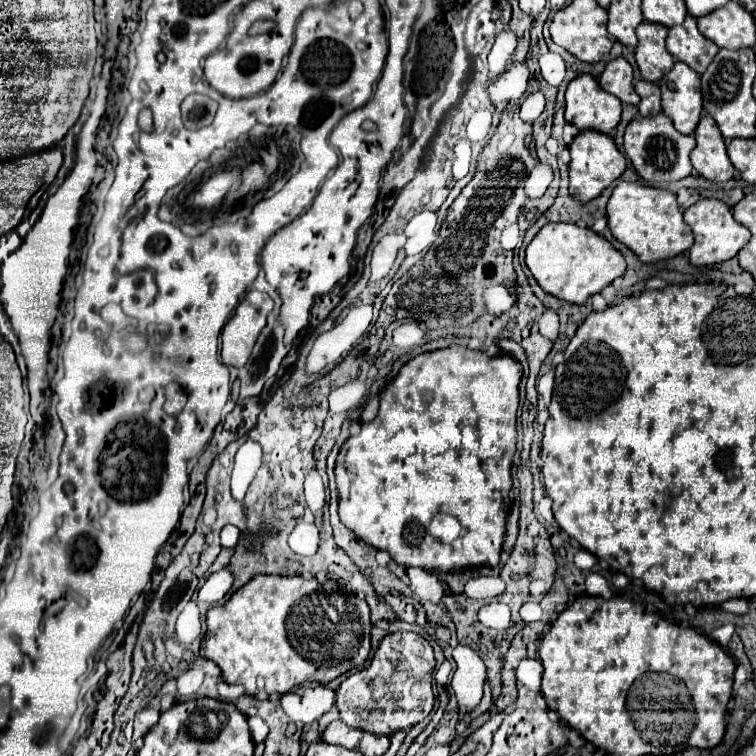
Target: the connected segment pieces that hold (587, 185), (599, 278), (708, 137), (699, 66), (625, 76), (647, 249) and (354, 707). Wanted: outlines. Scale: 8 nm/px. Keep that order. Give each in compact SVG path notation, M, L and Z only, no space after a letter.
M580 132L570 144L570 196L578 202L590 202L602 194L606 186L610 186L616 178L622 176L626 168L626 160L622 152L616 148L610 136L602 136L602 132Z
M546 224L526 248L526 266L544 292L572 304L584 304L614 278L624 276L626 260L600 234L576 224Z
M704 114L694 132L696 148L690 154L690 162L696 172L712 182L726 182L734 176L734 166L726 154L726 142L718 132L718 126L710 114Z
M690 14L684 18L680 26L670 28L666 48L676 60L688 64L698 74L702 74L708 68L708 64L720 50L714 42L700 34L700 30L696 28L696 18Z
M624 58L610 60L602 76L598 78L598 82L606 92L618 96L620 102L626 102L626 104L640 102L640 96L634 92L634 86L632 86L632 66Z
M620 182L608 200L606 216L612 236L630 248L642 262L668 260L692 246L690 226L684 224L676 196L668 190L642 186L638 182Z
M416 632L386 634L370 666L348 676L336 690L336 706L340 710L340 718L348 726L368 730L372 734L390 736L398 730L408 732L414 724L418 724L432 712L434 668L436 658L432 646L420 634Z

